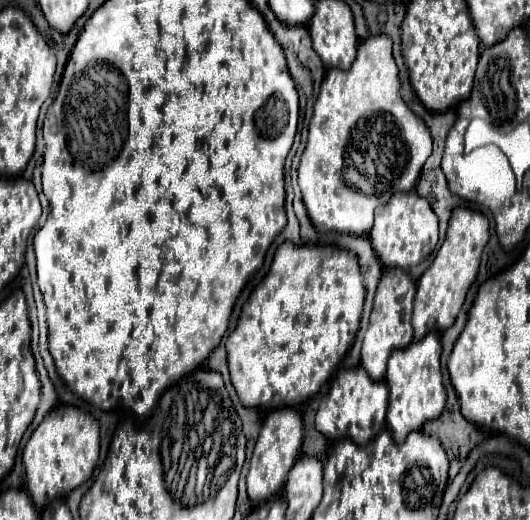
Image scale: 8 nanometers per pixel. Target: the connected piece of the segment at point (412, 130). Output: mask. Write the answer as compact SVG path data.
M375 35L371 39L359 41L357 57L349 71L327 71L313 105L309 139L299 165L303 203L319 231L369 235L375 209L387 203L391 195L399 191L411 191L415 187L427 157L431 155L433 139L427 125L403 103L399 91L401 81L391 55L391 39L387 39L387 35Z

